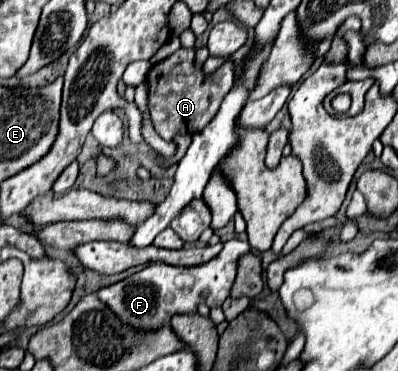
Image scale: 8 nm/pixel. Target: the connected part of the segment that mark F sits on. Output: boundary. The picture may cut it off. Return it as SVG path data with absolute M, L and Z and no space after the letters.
M231 237L223 243L223 249L209 263L193 265L193 267L175 267L167 263L151 263L131 277L113 283L109 287L101 287L97 297L115 313L115 317L131 329L139 331L157 331L163 325L171 323L171 317L177 313L195 315L199 305L221 307L223 301L231 295L231 287L237 273L237 263L241 255L251 251L249 241L241 241Z

